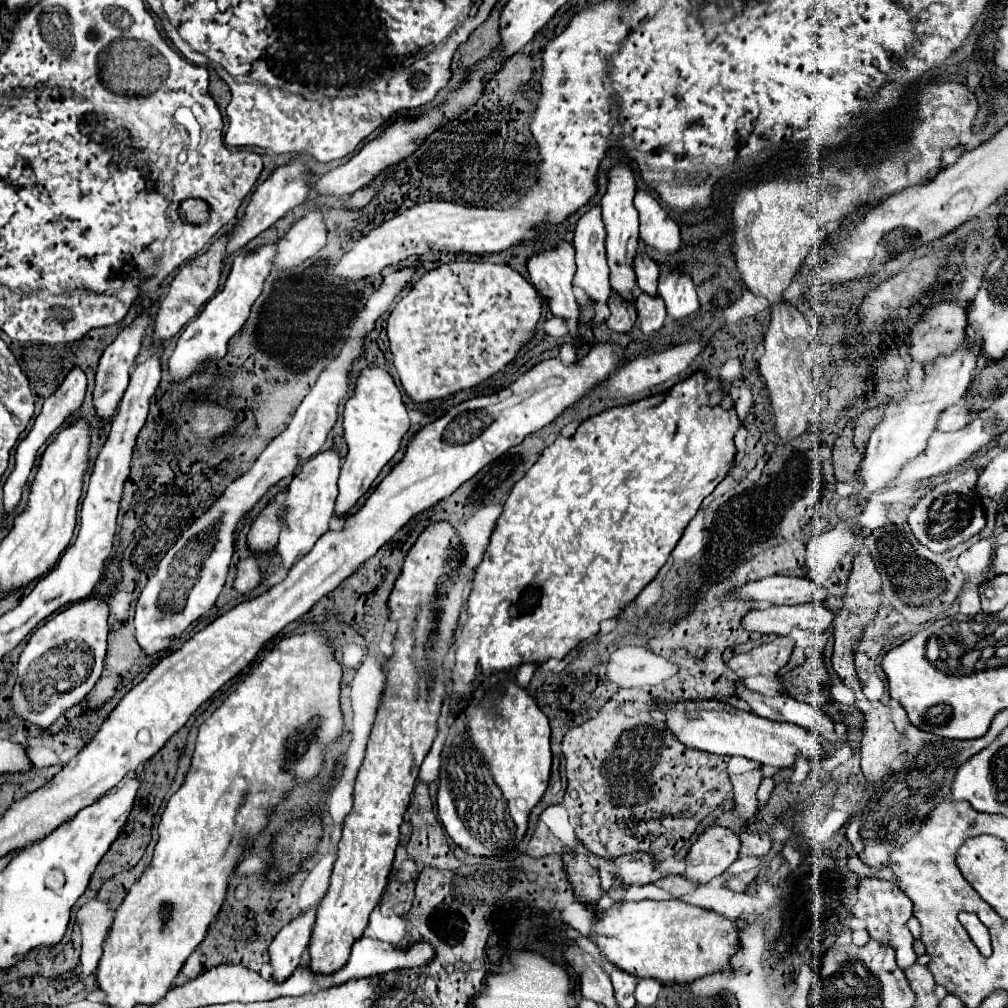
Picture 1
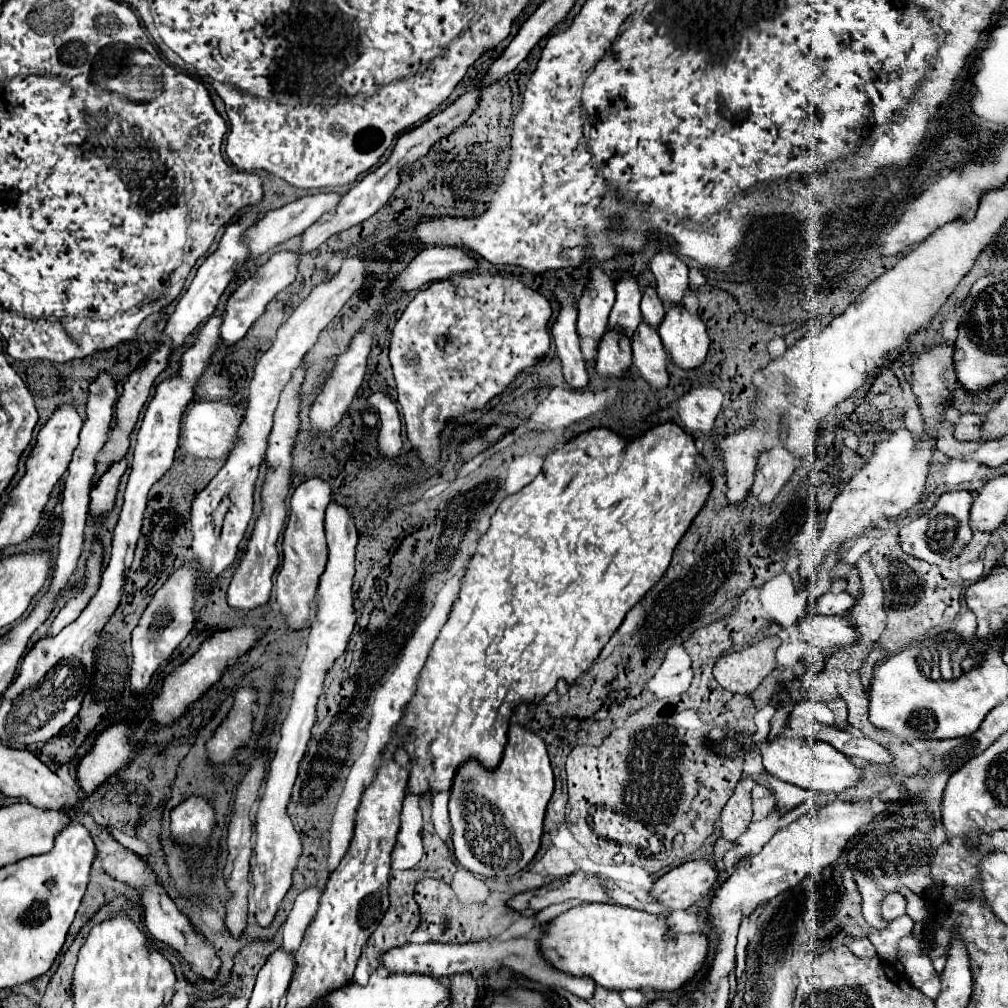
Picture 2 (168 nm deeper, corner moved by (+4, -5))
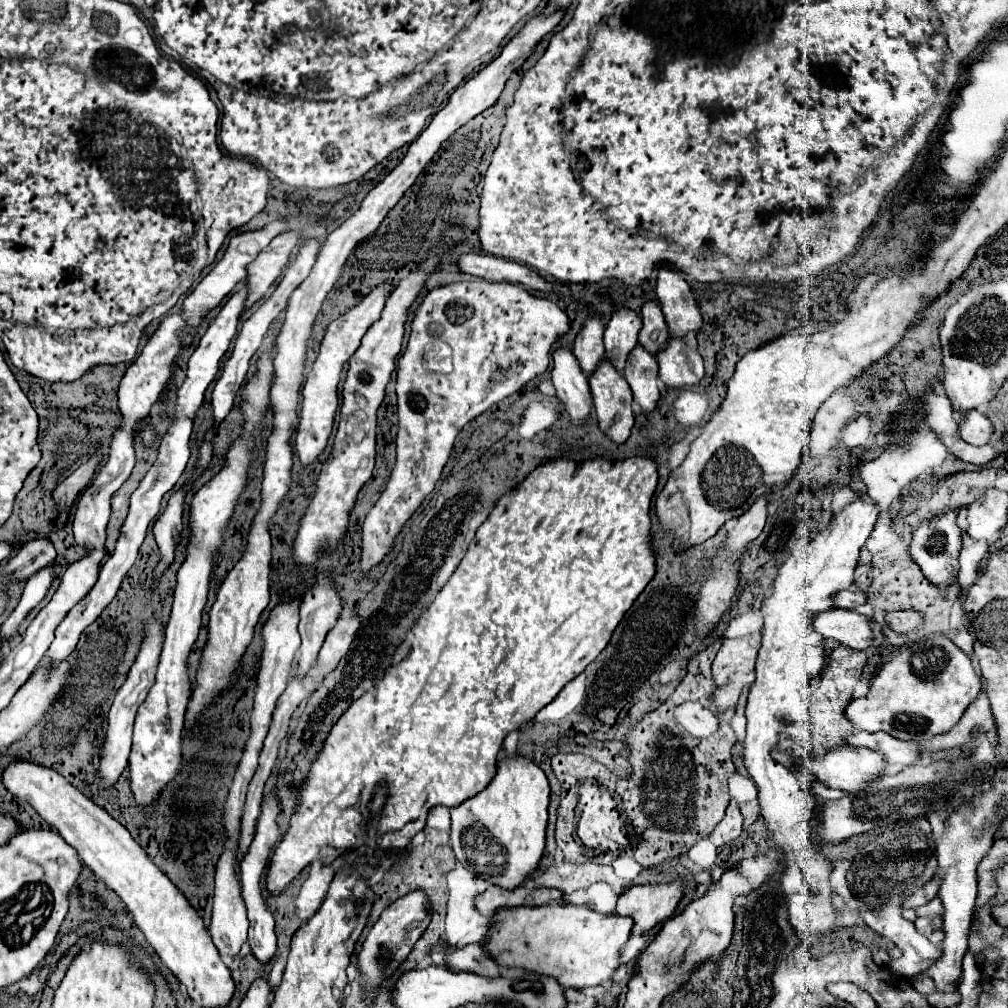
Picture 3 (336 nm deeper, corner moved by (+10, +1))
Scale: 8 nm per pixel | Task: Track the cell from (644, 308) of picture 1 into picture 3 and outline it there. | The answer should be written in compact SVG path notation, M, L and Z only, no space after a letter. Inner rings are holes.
M636 344L636 348L628 354L624 378L628 380L634 400L642 408L642 412L654 410L658 402L658 362L656 358L644 350L644 346Z

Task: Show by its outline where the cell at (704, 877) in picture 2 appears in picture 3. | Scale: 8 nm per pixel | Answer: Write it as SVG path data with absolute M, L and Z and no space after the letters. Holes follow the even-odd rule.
M684 880L632 886L620 896L614 912L634 918L634 934L648 932L658 922L668 920L674 914L678 902L684 896L684 888Z

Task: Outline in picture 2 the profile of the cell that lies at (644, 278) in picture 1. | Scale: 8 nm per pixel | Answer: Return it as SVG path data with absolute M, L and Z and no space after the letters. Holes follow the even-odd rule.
M646 288L644 296L642 296L642 316L644 316L644 322L650 324L650 328L658 330L658 324L662 324L664 314L666 314L666 310L664 310L664 304L660 302L656 290L654 288Z

